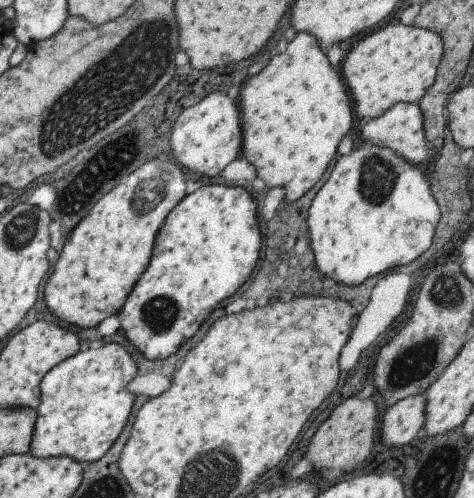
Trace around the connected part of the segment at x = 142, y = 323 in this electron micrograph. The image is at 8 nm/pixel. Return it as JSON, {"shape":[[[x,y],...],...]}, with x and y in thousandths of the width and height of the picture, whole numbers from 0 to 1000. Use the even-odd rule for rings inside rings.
{"shape":[[[437,369],[397,388],[352,430],[352,442],[344,446],[327,478],[314,530],[276,578],[259,618],[247,631],[255,647],[255,667],[268,687],[316,725],[348,721],[365,711],[395,679],[416,667],[416,659],[428,643],[437,643],[445,622],[466,602],[487,594],[525,558],[546,518],[546,494],[551,474],[538,446],[538,410],[517,382],[475,378],[466,369]]]}

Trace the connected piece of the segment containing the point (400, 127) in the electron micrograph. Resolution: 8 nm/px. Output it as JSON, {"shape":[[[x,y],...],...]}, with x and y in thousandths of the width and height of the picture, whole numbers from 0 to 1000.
{"shape":[[[838,205],[829,209],[814,225],[802,233],[783,237],[770,253],[762,257],[757,269],[762,281],[791,289],[791,293],[808,293],[821,297],[827,305],[838,305],[850,321],[859,321],[863,329],[892,329],[905,321],[905,301],[901,299],[901,281],[892,269],[892,229],[884,221],[880,207],[863,209],[863,205]]]}

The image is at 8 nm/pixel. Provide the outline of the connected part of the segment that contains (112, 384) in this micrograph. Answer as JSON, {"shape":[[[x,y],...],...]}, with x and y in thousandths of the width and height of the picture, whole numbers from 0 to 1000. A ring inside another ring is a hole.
{"shape":[[[215,691],[205,703],[184,701],[143,717],[120,731],[84,765],[80,785],[80,815],[74,821],[76,839],[68,865],[59,910],[63,916],[91,922],[101,918],[146,918],[156,928],[192,930],[213,920],[230,896],[243,888],[251,867],[259,863],[276,827],[281,791],[268,781],[268,771],[287,751],[287,729],[262,699],[236,691]]]}

